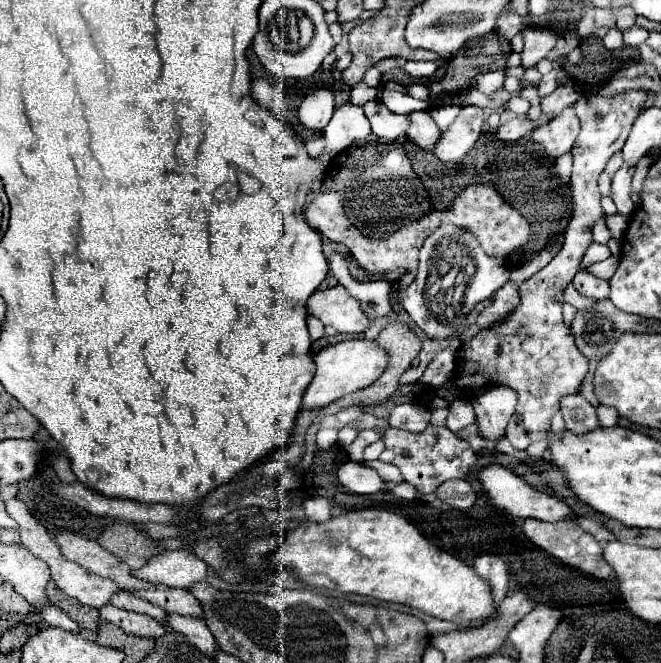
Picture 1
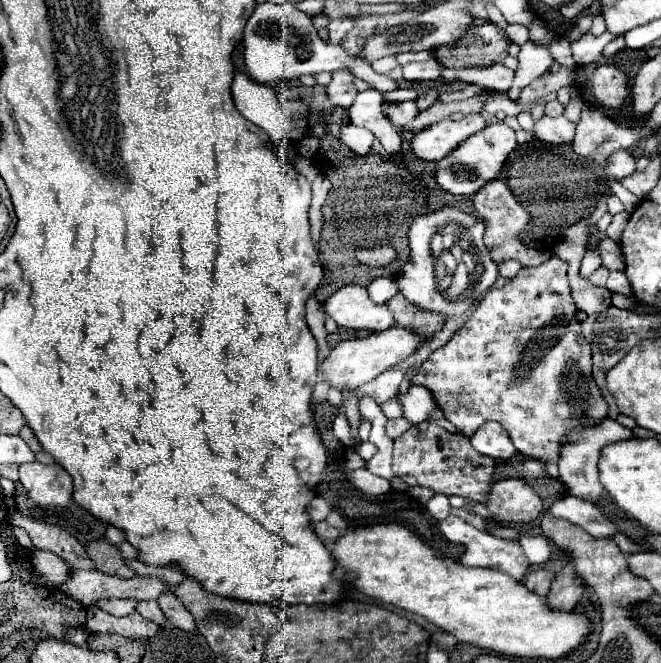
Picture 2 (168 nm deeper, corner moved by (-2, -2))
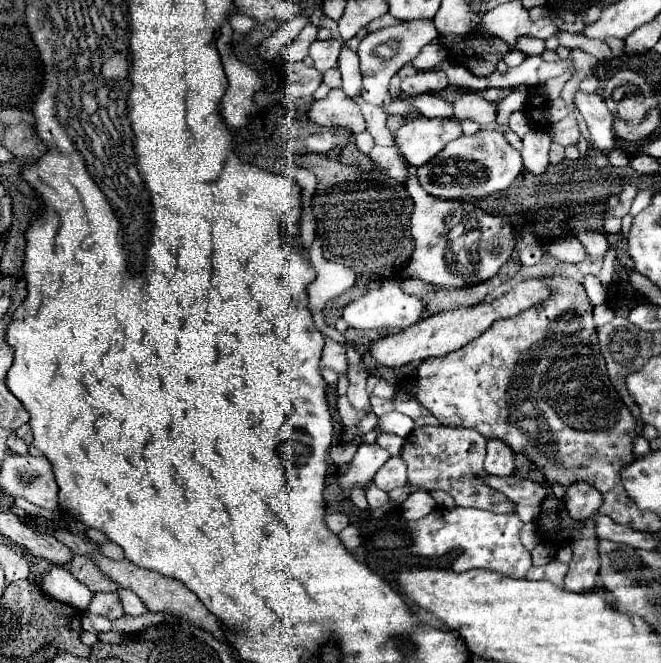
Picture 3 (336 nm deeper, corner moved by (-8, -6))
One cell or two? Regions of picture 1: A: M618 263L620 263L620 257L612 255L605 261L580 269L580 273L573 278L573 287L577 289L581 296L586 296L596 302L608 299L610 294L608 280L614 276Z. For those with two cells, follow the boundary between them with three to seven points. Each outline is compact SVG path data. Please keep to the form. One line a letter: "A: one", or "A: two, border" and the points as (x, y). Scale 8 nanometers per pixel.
A: two, border (583, 270), (595, 276), (607, 281)

